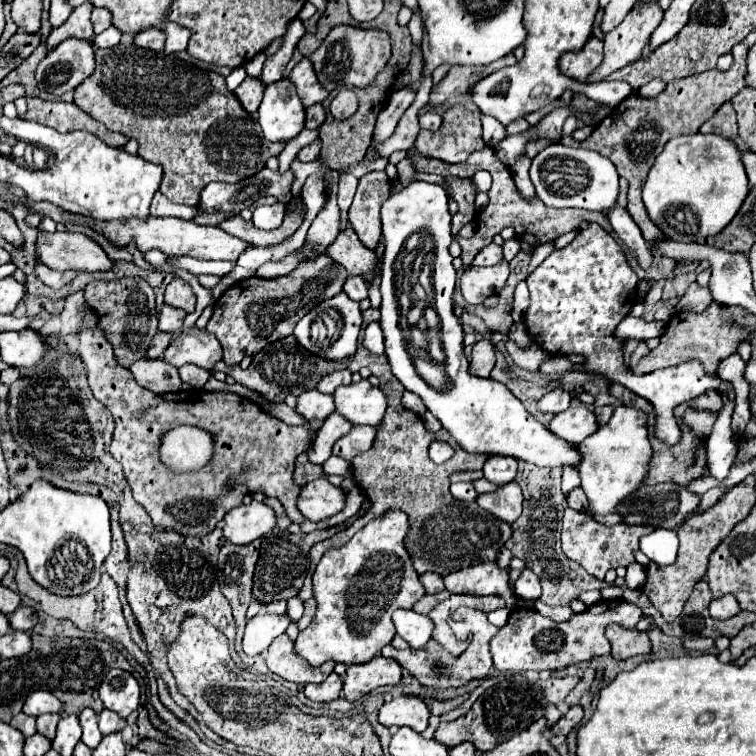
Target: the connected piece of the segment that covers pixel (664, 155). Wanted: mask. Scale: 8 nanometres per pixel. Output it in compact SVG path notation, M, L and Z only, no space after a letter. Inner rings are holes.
M691 134L679 136L665 144L663 152L655 158L649 176L643 184L643 202L651 222L671 240L679 242L697 242L699 238L715 236L721 232L741 208L749 192L749 180L745 176L745 168L741 162L739 150L725 138L717 134Z

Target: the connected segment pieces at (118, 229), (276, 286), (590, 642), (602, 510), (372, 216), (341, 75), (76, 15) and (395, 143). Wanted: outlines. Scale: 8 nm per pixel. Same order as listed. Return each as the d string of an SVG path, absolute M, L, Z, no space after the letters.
M153 218L149 220L127 220L127 222L95 222L95 230L105 234L105 238L115 246L127 246L131 240L141 252L151 248L161 250L167 256L193 256L197 260L227 260L237 262L239 256L251 246L245 240L239 240L217 226L199 226L191 220L181 218Z
M327 254L317 256L305 264L299 264L291 274L279 278L247 278L231 288L227 288L221 298L213 304L213 316L207 324L207 332L215 334L223 346L223 360L227 364L239 364L243 354L253 354L267 344L289 336L295 324L311 310L315 304L339 294L345 280L351 278L347 268L331 260Z
M601 600L581 614L573 614L567 622L555 622L533 608L515 606L509 614L507 624L491 640L493 666L499 672L521 672L521 670L559 670L571 664L587 662L595 656L609 654L609 642L605 638L605 628L609 622L621 624L623 628L635 628L643 612L635 604L625 600Z
M617 406L611 420L603 424L599 432L583 440L583 444L579 444L577 448L581 454L581 488L589 498L589 512L593 516L615 514L617 506L623 504L627 496L637 492L647 478L647 468L653 458L653 448L647 430L647 412L635 406Z
M371 172L367 174L365 178L359 180L359 186L357 186L357 192L355 192L355 198L353 198L353 204L349 208L349 222L353 226L353 230L357 232L359 240L369 248L369 250L375 250L375 246L379 244L381 240L381 206L383 206L383 200L389 196L389 190L391 190L391 184L389 184L389 178L385 172Z
M339 24L327 34L323 44L309 56L309 60L313 62L313 68L321 86L325 86L325 90L331 92L339 84L367 88L377 78L377 74L385 68L389 56L391 56L391 44L389 44L387 32L363 30L363 28Z
M85 2L81 6L77 6L71 16L67 18L67 22L63 22L61 26L53 28L49 38L47 38L47 46L55 48L59 42L63 42L69 36L79 36L79 38L91 38L93 36L93 24L91 24L91 10L95 6L91 2Z
M425 78L423 84L421 84L421 88L419 88L419 92L417 92L417 96L415 96L415 102L401 116L399 126L395 128L395 134L385 144L381 144L377 148L377 152L379 152L381 158L389 158L395 150L405 150L407 152L415 144L417 134L421 130L419 122L417 122L417 116L419 116L419 110L423 106L427 106L427 102L429 102L429 90L431 90L431 86L433 86L431 78Z

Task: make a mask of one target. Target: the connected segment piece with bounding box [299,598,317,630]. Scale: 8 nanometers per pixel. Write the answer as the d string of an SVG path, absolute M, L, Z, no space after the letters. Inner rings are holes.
M309 598L309 600L305 602L305 614L303 614L303 618L299 620L299 628L301 628L301 630L313 620L315 610L317 610L317 602L315 602L315 598Z

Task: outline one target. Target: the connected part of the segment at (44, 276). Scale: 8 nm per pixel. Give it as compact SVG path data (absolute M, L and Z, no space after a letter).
M37 264L35 272L37 272L37 276L39 276L47 286L51 286L51 288L61 288L63 284L71 282L71 280L77 276L77 272L75 272L75 270L57 272L57 270L51 270L51 268L43 266L43 264Z

